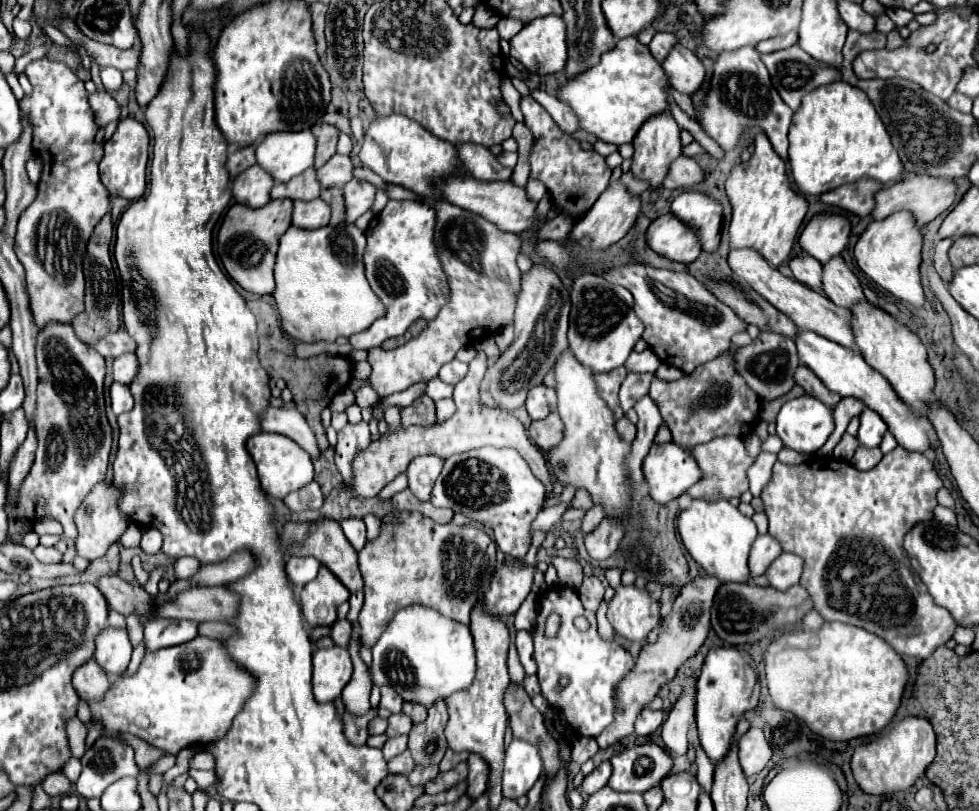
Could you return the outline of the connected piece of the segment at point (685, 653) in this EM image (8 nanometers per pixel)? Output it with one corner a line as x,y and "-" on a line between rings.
698,576
698,578
694,578
694,580
690,580
688,584
682,586
680,596
676,598
672,612
662,618
658,640
654,644
646,644
640,650
634,668
616,686
616,690
614,690
614,700
616,700
614,720
596,738
600,748
608,748
610,744
622,740
624,736
630,736
634,732
634,720
642,712
642,708
656,698
658,690
676,676
678,668
688,658
696,656
696,652
700,650
700,646
708,638
710,606
712,606
712,598
714,598
718,586
720,586
720,580
716,580
714,576

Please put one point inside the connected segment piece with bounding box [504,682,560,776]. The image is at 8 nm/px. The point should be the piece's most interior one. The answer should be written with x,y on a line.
527,723

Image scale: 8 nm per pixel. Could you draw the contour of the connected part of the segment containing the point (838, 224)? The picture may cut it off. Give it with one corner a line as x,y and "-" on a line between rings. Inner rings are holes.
816,214
800,232
800,246
822,264
848,246
850,220
842,214

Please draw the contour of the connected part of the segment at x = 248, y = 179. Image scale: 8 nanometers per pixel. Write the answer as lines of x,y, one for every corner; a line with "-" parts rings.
258,164
248,168
246,172
240,172
232,180
232,194
234,200
240,204
246,204
250,208
262,208
270,200
270,188
274,186
274,180
268,172
264,172

